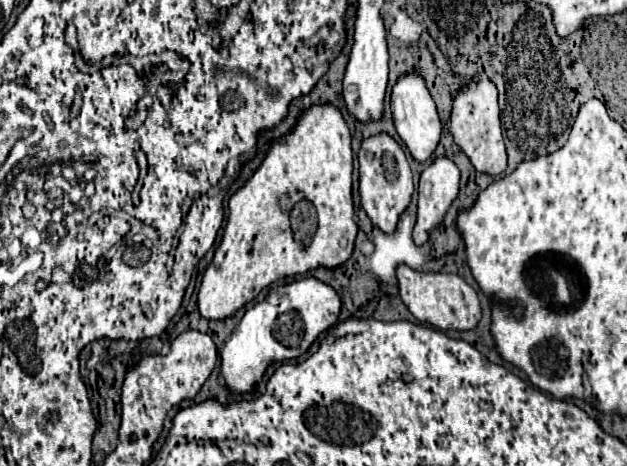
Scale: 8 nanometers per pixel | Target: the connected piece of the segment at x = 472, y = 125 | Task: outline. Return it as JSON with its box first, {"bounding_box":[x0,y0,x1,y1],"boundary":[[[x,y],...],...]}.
{"bounding_box":[450,74,507,176],"boundary":[[[478,74],[472,82],[456,95],[456,126],[450,126],[454,142],[470,158],[478,172],[498,176],[507,167],[507,152],[504,148],[500,108],[496,88],[485,74]]]}

